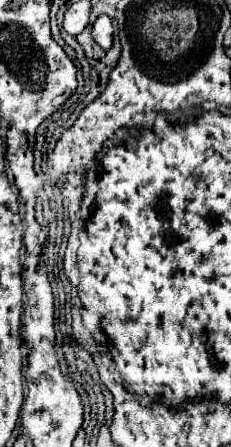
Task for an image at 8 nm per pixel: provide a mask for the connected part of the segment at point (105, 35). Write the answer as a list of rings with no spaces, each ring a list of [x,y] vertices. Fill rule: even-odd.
[[[99,16],[99,18],[95,20],[95,24],[93,24],[91,36],[93,36],[93,40],[95,40],[103,50],[109,50],[111,44],[113,44],[111,18],[109,18],[109,16]]]

